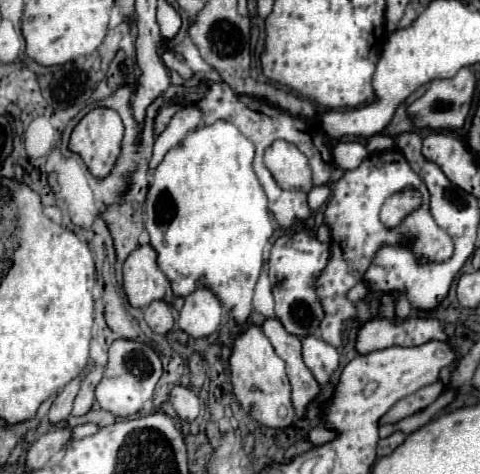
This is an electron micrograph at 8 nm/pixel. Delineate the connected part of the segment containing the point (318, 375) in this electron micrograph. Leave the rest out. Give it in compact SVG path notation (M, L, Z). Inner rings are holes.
M305 335L301 339L303 343L303 361L313 373L313 377L323 385L329 381L333 371L339 365L339 353L333 345L325 343L323 339L317 339L315 335Z

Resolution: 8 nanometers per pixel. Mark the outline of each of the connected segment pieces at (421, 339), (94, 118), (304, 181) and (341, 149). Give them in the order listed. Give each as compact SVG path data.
M385 293L379 301L379 311L377 311L377 317L365 321L359 331L357 331L357 341L355 341L355 349L359 355L367 355L371 351L377 351L377 349L387 349L391 345L397 345L397 347L419 347L423 343L429 343L429 341L443 341L447 343L449 337L443 329L443 325L433 319L433 317L411 317L411 319L399 319L395 315L395 297L391 293Z
M111 109L89 111L73 129L69 149L79 153L95 177L105 177L119 153L123 123Z
M275 141L264 154L264 163L283 189L311 189L311 169L308 159L287 141Z
M337 143L337 147L333 149L333 161L335 165L339 165L345 171L357 169L361 165L361 161L367 157L367 149L363 143Z

